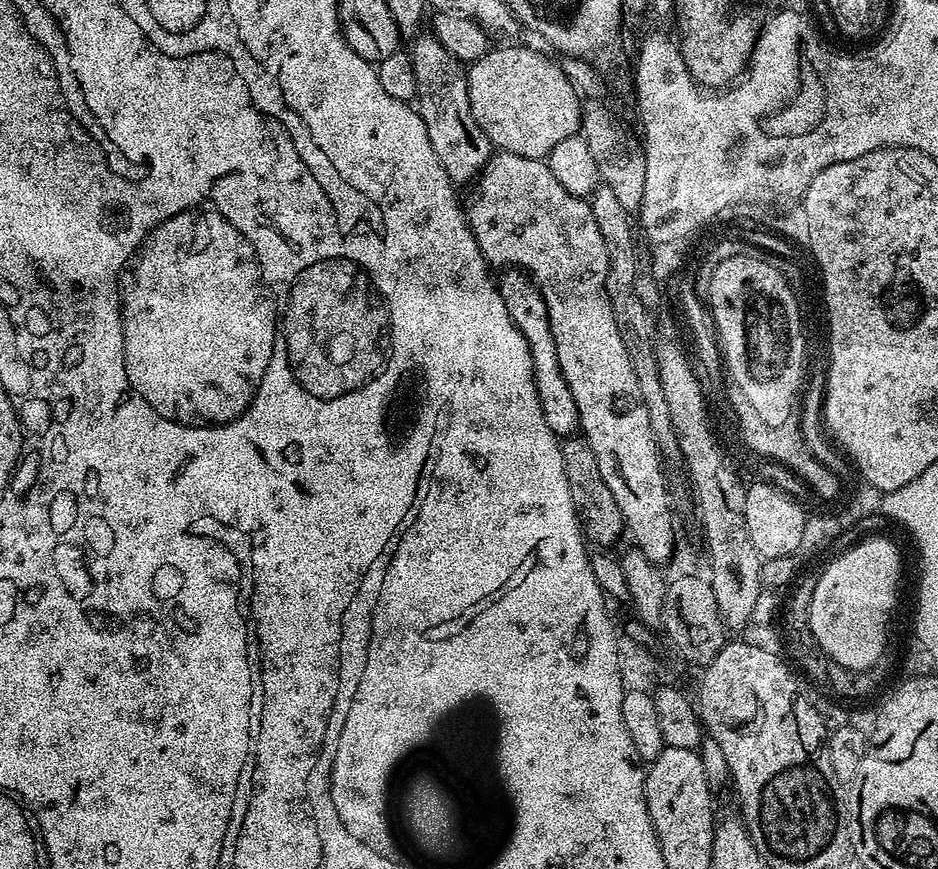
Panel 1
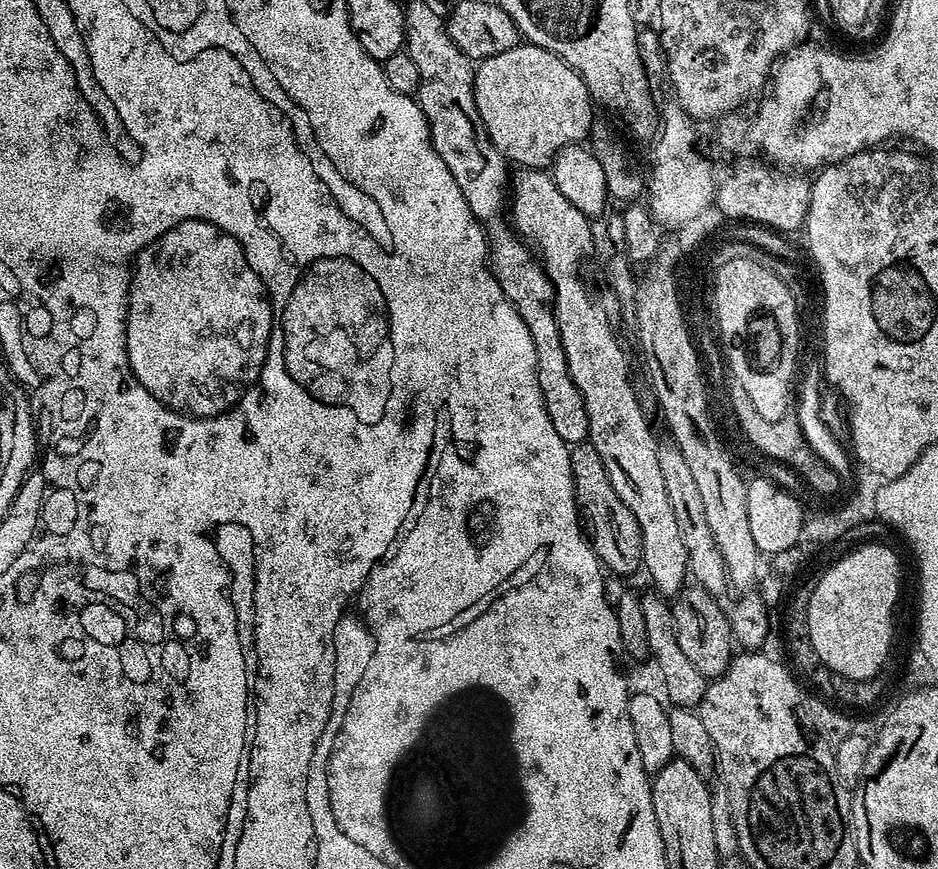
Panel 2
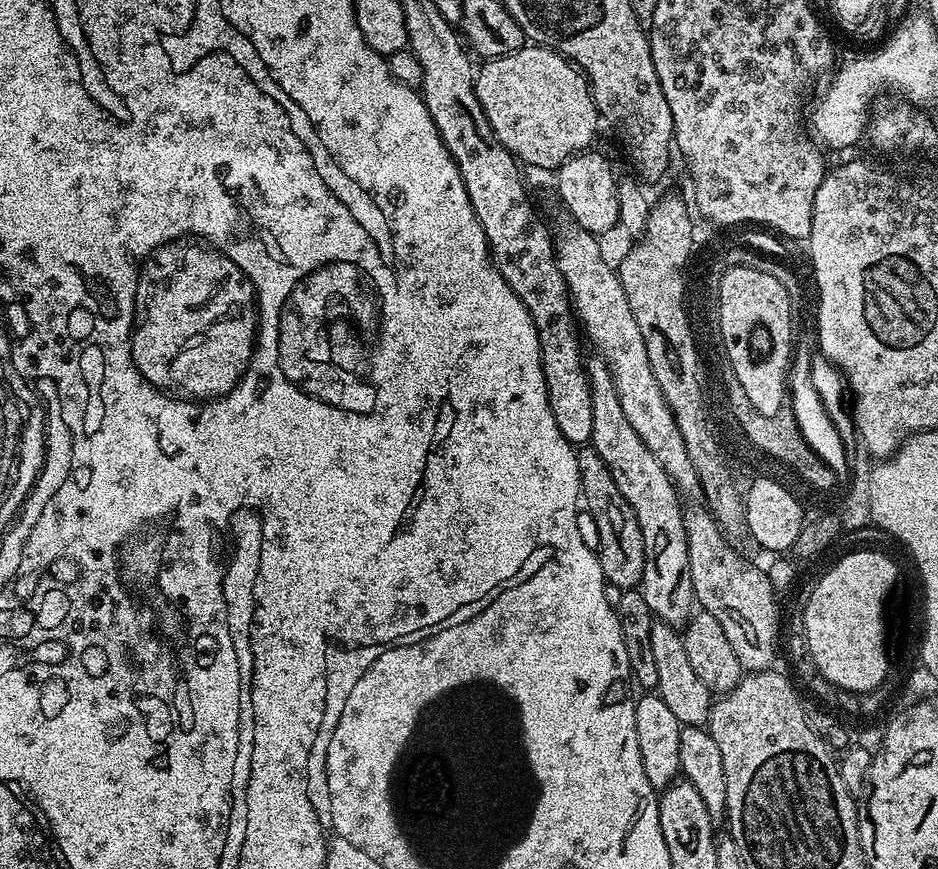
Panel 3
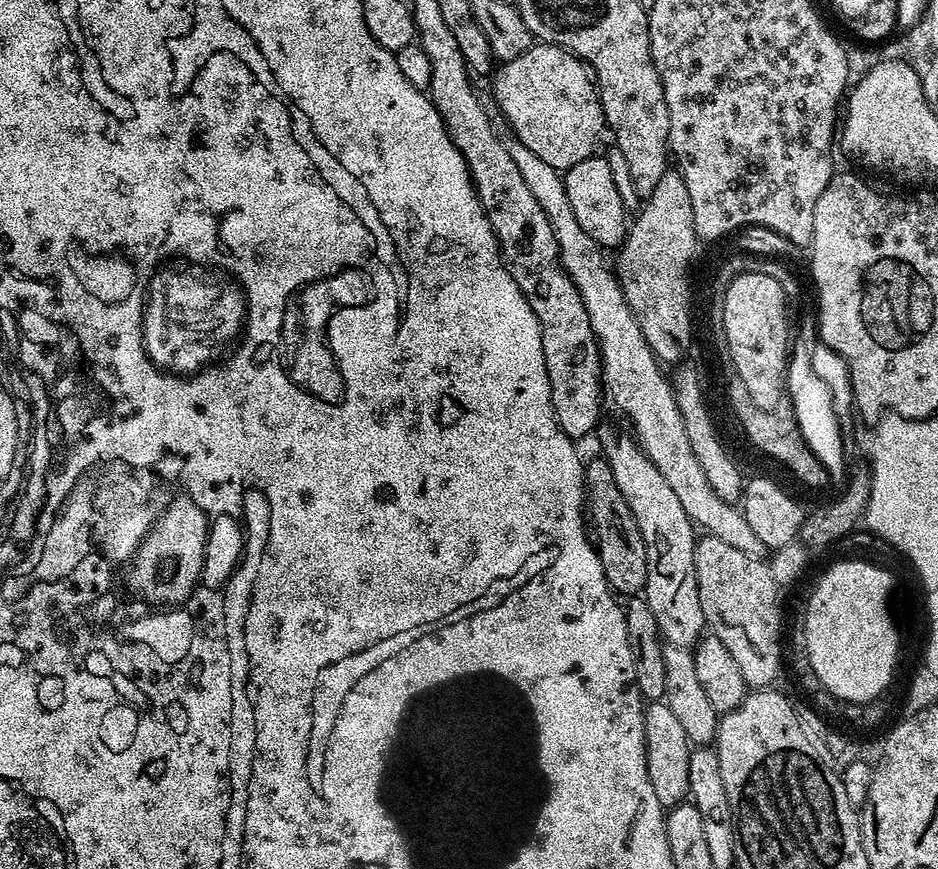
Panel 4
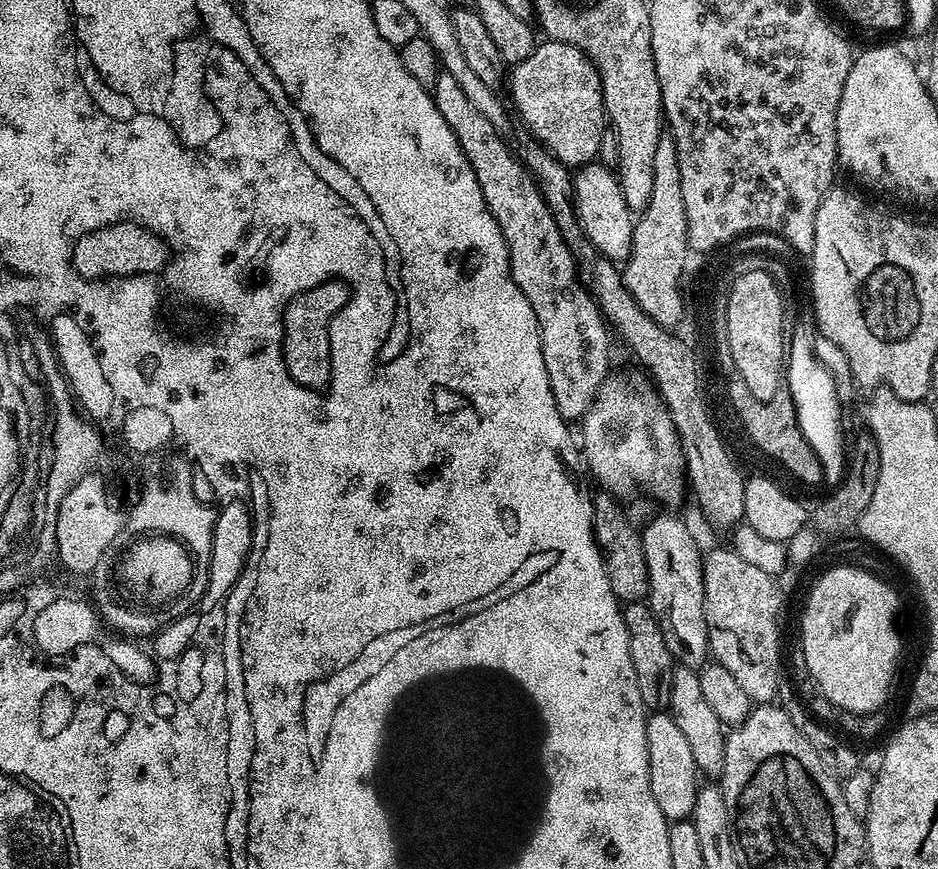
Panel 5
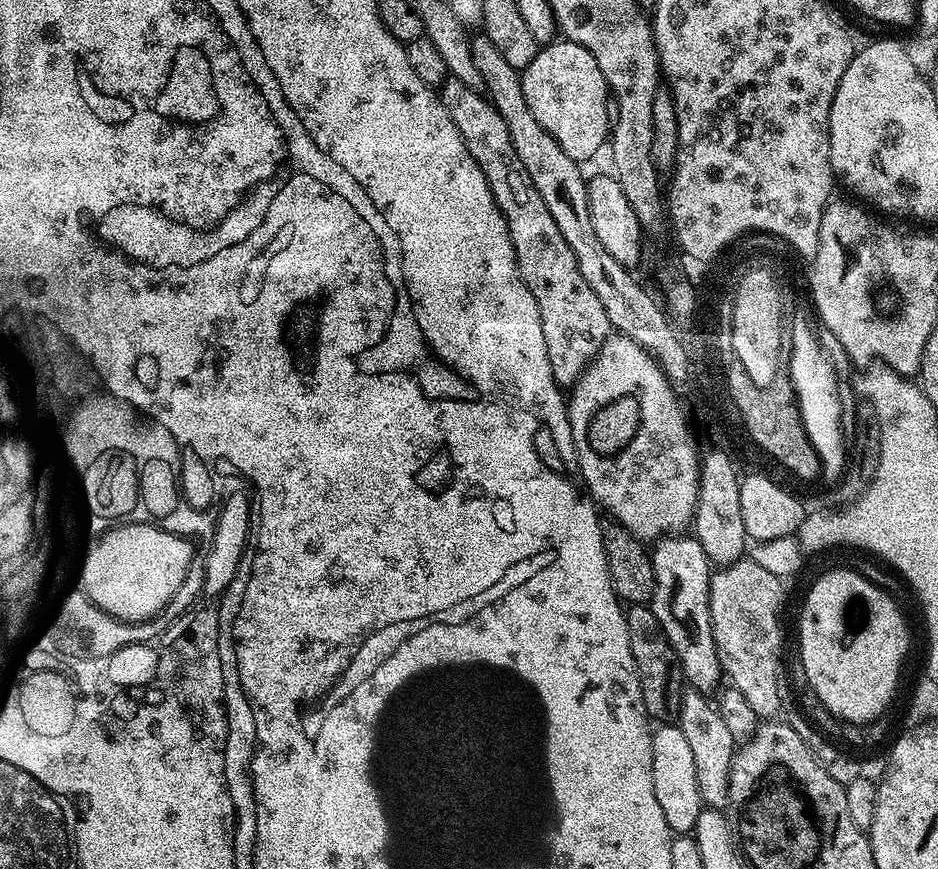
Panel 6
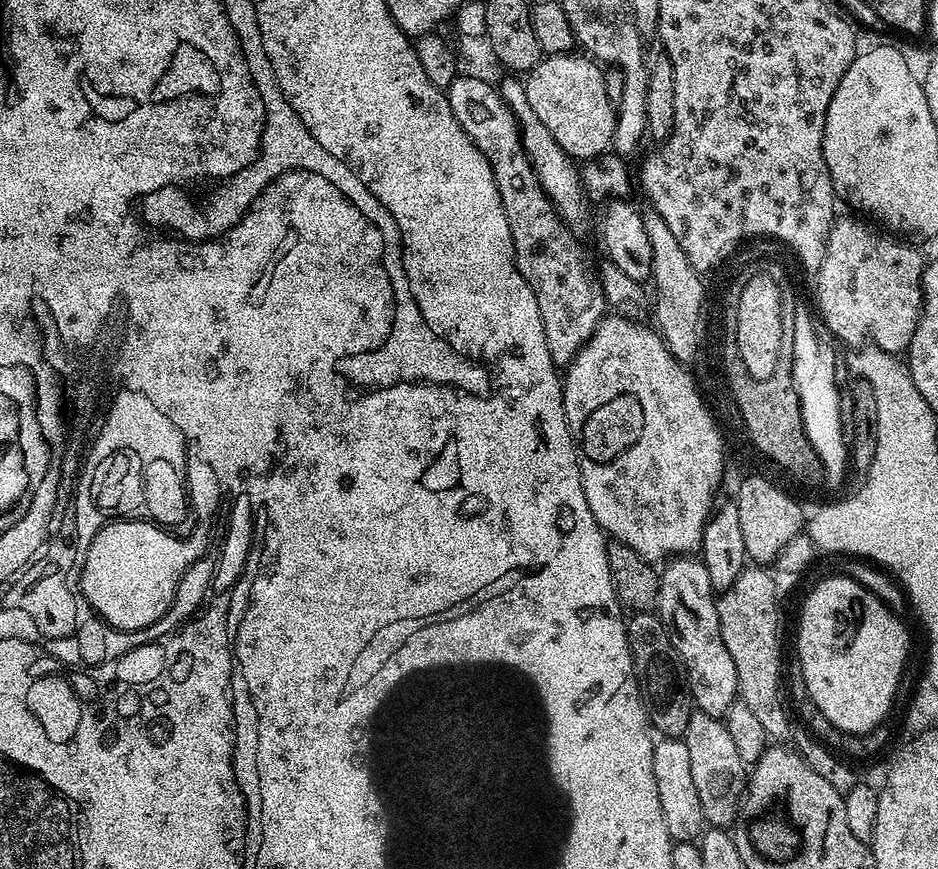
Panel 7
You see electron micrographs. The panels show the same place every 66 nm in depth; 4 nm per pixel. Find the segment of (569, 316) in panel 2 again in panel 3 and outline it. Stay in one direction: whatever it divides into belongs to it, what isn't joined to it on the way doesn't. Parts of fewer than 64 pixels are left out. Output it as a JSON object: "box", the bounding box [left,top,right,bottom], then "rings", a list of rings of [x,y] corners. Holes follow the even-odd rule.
{"box":[586,359,694,626],"rings":[[[589,359],[586,364],[588,384],[592,387],[592,409],[594,410],[594,430],[591,447],[610,466],[622,498],[630,502],[638,518],[638,526],[644,539],[644,578],[642,591],[646,606],[650,606],[653,617],[673,626],[687,624],[694,611],[694,597],[691,584],[690,559],[687,554],[686,528],[683,525],[684,508],[681,497],[666,470],[657,458],[646,448],[646,443],[630,426],[625,411],[619,402],[615,378],[607,360]]]}

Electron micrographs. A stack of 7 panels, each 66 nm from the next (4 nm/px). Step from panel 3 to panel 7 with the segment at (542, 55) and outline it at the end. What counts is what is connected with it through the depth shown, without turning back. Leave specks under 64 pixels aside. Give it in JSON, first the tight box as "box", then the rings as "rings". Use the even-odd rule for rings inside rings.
{"box":[524,52,618,162],"rings":[[[563,52],[557,56],[544,56],[527,73],[524,89],[534,114],[538,114],[542,126],[554,134],[554,142],[558,142],[573,160],[592,162],[612,148],[618,110],[610,106],[606,96],[605,69],[591,55],[576,55]]]}

